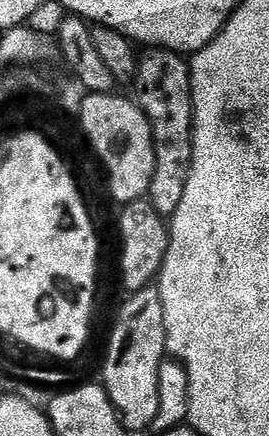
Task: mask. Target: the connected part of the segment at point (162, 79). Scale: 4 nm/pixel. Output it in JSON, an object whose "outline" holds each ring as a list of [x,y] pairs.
{"outline":[[[150,49],[138,60],[132,86],[138,108],[146,114],[154,138],[154,172],[148,192],[148,202],[163,217],[173,217],[180,209],[194,152],[194,90],[190,80],[190,65],[176,51]]]}

